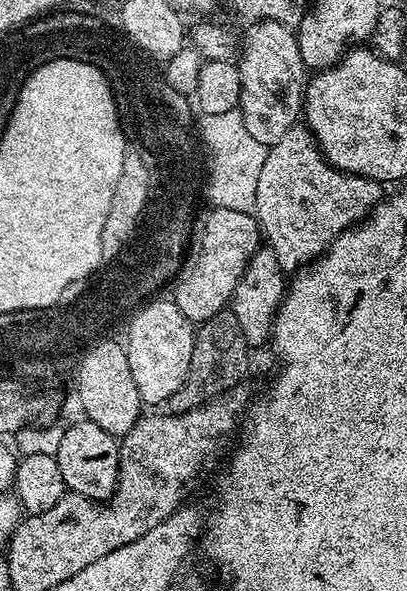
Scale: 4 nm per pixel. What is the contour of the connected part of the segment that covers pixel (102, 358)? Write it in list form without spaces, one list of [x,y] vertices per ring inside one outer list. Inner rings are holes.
[[[107,336],[102,345],[88,354],[84,362],[79,406],[87,413],[84,414],[86,421],[98,424],[105,428],[105,432],[116,436],[127,434],[141,416],[141,399],[137,384],[133,384],[133,372],[129,372],[129,356],[122,341],[114,342],[113,337]]]

